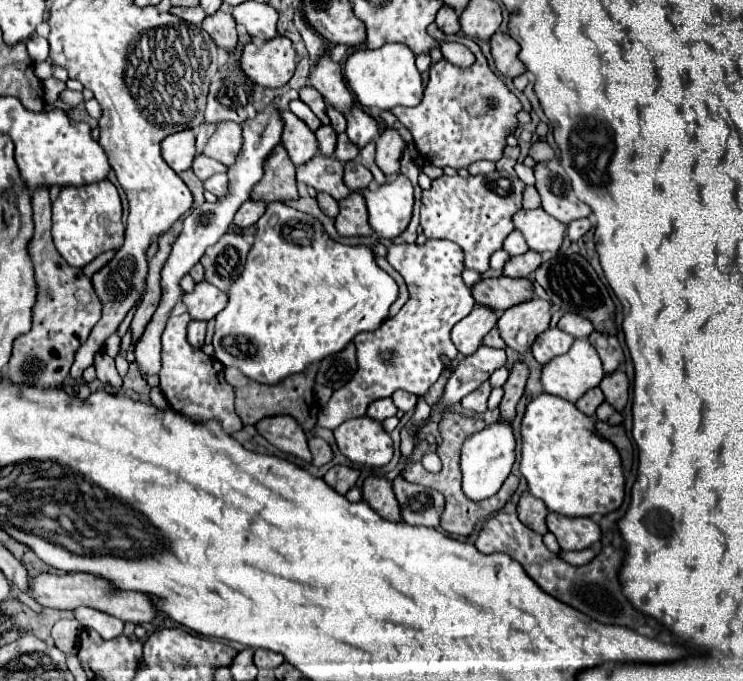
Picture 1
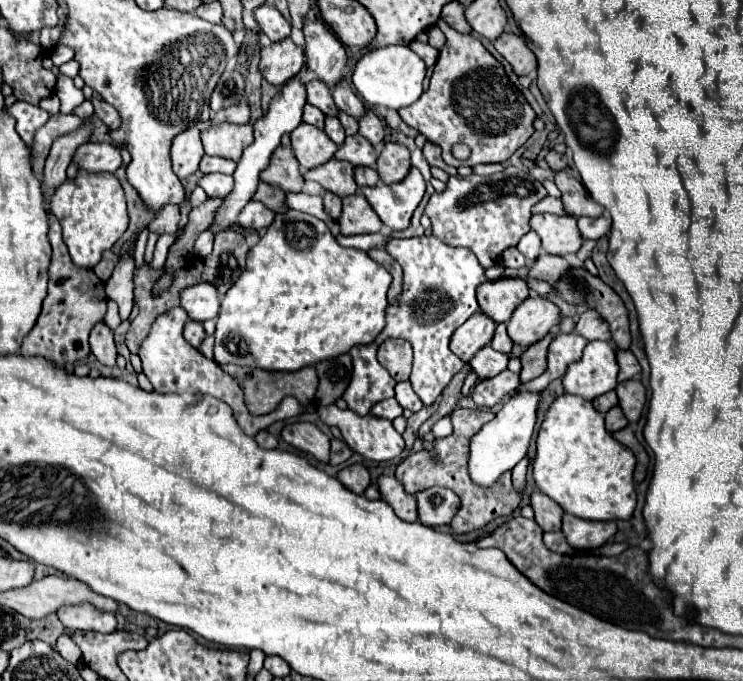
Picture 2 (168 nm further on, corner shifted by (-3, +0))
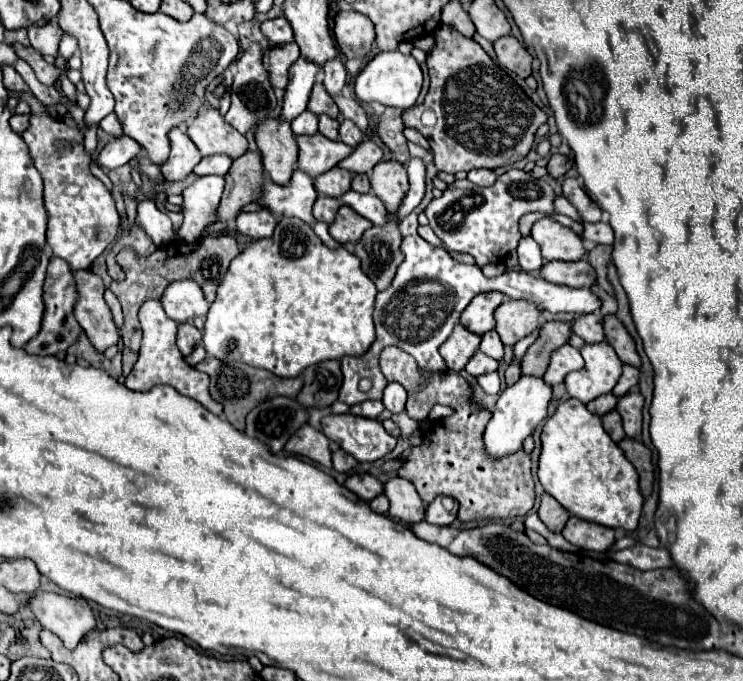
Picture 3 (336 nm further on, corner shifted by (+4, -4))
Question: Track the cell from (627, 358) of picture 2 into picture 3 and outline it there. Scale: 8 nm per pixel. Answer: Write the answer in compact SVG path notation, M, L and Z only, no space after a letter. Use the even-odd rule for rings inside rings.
M625 364L621 378L619 378L617 386L613 388L613 394L615 394L617 398L625 396L633 386L637 386L637 382L639 382L639 370L637 370L635 366L627 366L627 364Z

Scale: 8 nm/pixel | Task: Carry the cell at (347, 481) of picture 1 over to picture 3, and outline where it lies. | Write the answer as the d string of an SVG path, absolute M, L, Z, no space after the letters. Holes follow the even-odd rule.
M353 474L351 478L347 478L345 488L355 492L365 502L371 502L375 496L383 494L383 482L371 474Z

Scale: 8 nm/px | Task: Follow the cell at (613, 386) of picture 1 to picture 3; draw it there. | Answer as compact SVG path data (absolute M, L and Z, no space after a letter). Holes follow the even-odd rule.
M629 392L617 402L617 412L623 418L623 430L629 438L641 436L641 410L643 410L643 396L639 392Z

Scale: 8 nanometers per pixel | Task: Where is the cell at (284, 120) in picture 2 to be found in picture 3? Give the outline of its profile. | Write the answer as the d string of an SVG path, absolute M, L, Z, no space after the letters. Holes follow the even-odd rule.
M307 58L295 60L295 64L289 68L289 86L285 90L285 100L283 100L283 112L281 118L293 120L301 112L307 110L309 94L315 84L315 76L319 74L319 66Z

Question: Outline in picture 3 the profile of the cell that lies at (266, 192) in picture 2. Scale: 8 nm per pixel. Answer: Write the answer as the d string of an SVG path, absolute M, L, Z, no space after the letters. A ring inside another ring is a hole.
M245 152L239 156L225 176L225 192L217 208L219 220L233 220L241 208L255 202L261 194L263 184L263 164L259 152Z

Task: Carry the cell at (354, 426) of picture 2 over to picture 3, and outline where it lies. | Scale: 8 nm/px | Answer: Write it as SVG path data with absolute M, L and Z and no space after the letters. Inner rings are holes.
M329 414L321 420L321 430L359 462L375 462L397 444L397 438L387 434L381 422L353 414Z

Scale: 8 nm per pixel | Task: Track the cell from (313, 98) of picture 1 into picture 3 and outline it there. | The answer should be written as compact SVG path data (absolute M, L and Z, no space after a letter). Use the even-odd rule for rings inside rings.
M321 74L317 76L317 82L315 82L315 86L313 86L313 92L311 92L307 110L311 110L311 112L317 114L317 116L321 116L321 114L327 114L327 116L331 116L331 118L337 118L337 116L339 116L337 104L333 102L333 98L331 98L331 96L327 94L327 90L323 88L323 76L321 76Z

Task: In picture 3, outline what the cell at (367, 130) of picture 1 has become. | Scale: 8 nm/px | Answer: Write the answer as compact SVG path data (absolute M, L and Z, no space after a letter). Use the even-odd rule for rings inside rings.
M337 56L333 60L329 60L325 66L323 66L323 86L325 90L331 94L331 96L337 96L341 92L341 88L345 86L345 80L347 80L347 70L345 70L345 64L343 60Z

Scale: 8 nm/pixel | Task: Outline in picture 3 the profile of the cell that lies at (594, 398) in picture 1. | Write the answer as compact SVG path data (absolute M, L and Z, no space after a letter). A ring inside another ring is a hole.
M609 392L609 394L603 394L603 396L595 398L595 400L591 400L591 402L587 404L587 408L589 408L593 414L603 416L603 414L607 414L609 410L613 410L615 404L617 404L617 398Z

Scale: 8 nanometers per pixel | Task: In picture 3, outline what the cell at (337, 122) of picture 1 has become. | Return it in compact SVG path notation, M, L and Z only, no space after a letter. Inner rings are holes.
M343 120L341 128L339 128L339 138L349 144L349 146L359 146L363 142L363 132L351 122L351 120Z

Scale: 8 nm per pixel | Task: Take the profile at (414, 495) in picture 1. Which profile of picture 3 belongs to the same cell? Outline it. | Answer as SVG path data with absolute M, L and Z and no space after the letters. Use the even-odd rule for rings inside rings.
M443 496L435 498L431 506L427 506L427 512L425 512L425 520L429 524L437 524L437 526L449 526L453 524L457 518L457 504L453 502L453 508L447 510L445 504L443 504Z

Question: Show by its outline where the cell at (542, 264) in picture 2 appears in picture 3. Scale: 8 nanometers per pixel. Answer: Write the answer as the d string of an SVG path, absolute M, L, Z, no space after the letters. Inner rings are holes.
M587 260L577 262L545 262L541 268L541 276L553 284L565 284L575 288L591 288L597 280L593 266Z

